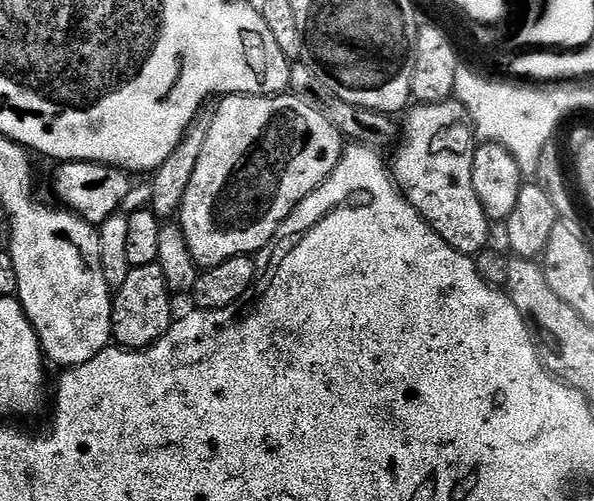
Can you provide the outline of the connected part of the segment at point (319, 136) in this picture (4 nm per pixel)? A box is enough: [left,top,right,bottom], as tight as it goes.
[180,95,344,268]

